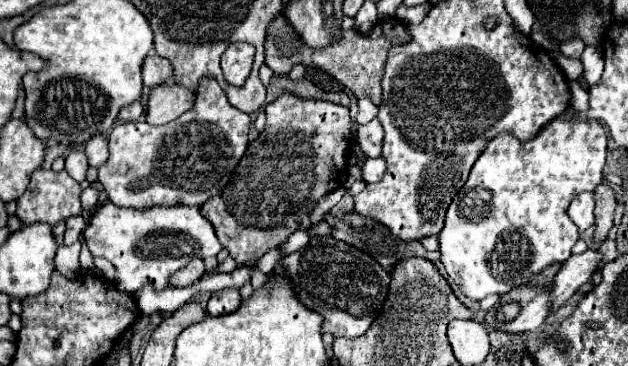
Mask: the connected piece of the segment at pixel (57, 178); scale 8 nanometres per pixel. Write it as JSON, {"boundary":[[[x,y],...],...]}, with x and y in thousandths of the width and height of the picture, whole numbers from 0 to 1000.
{"boundary":[[[57,462],[51,473],[51,495],[38,533],[29,544],[29,571],[25,593],[38,615],[51,609],[73,609],[80,620],[92,615],[96,604],[105,604],[108,593],[131,587],[131,560],[127,560],[127,527],[131,511],[124,495],[118,495],[105,467],[83,467],[83,462]]]}

